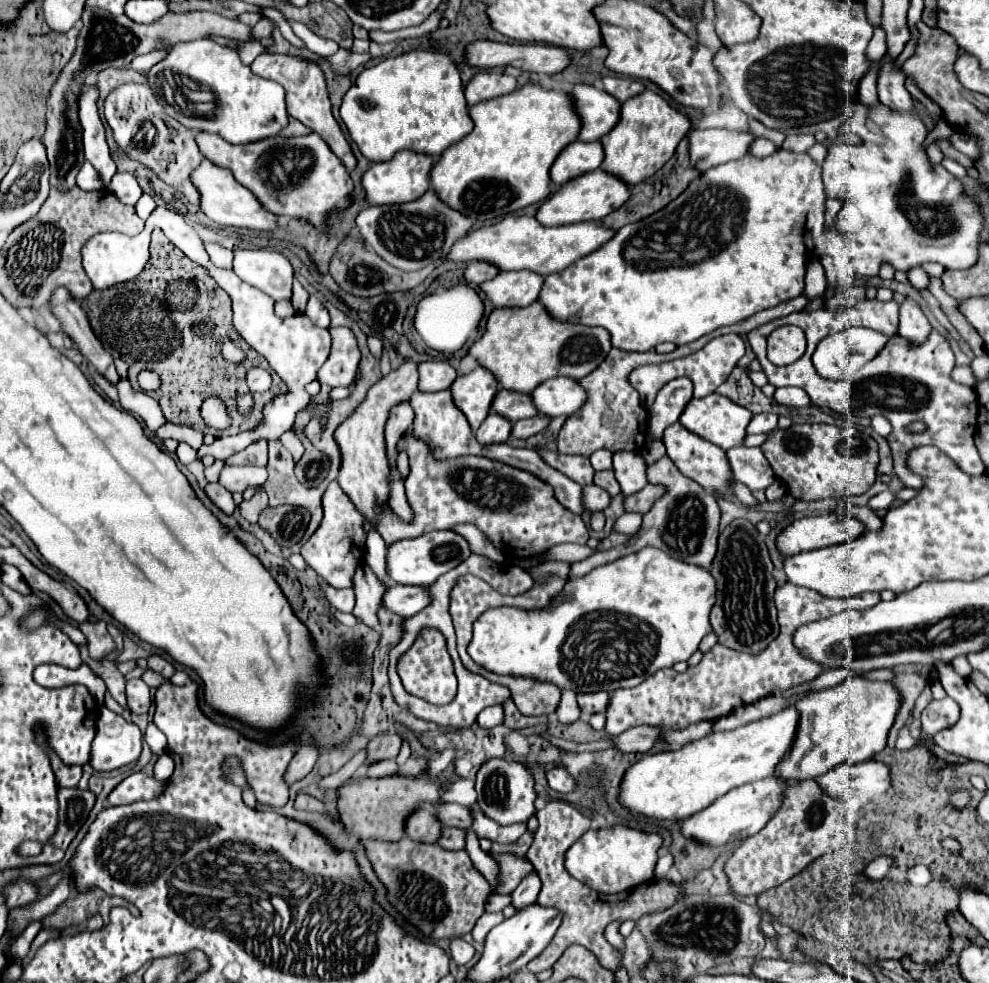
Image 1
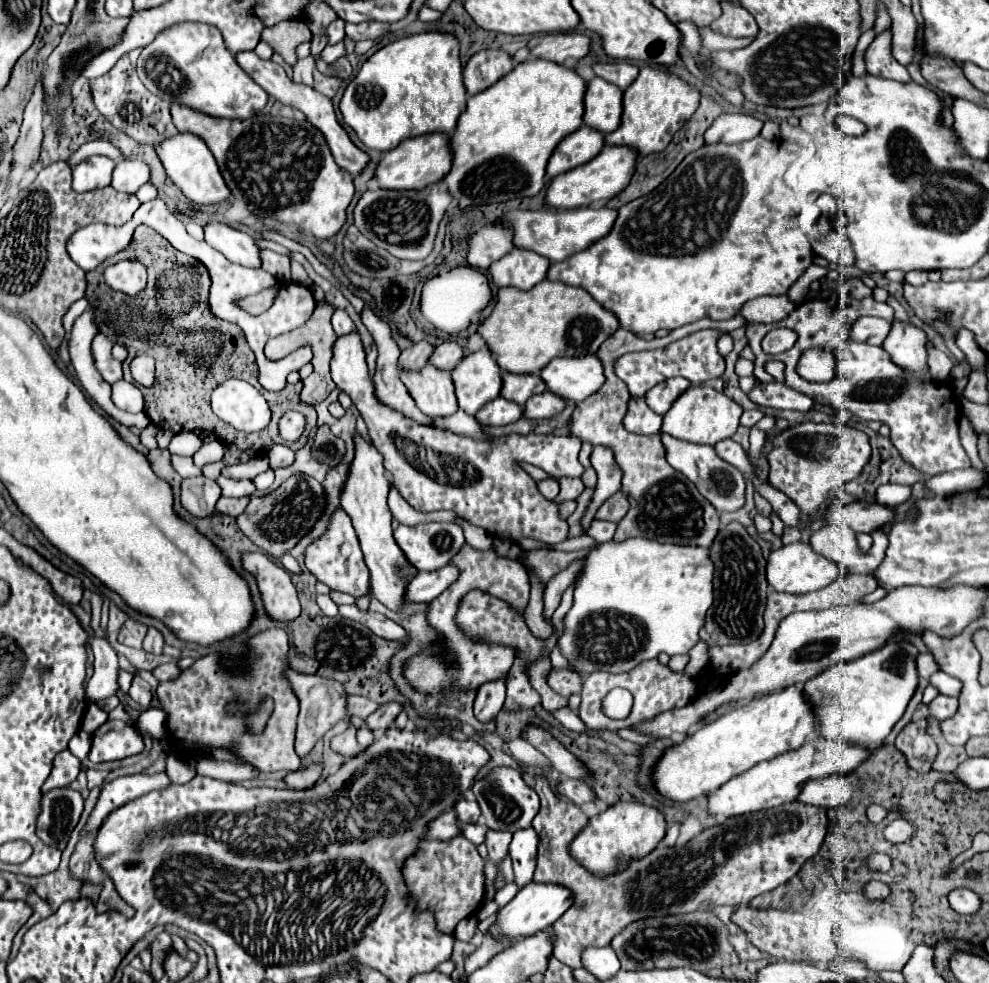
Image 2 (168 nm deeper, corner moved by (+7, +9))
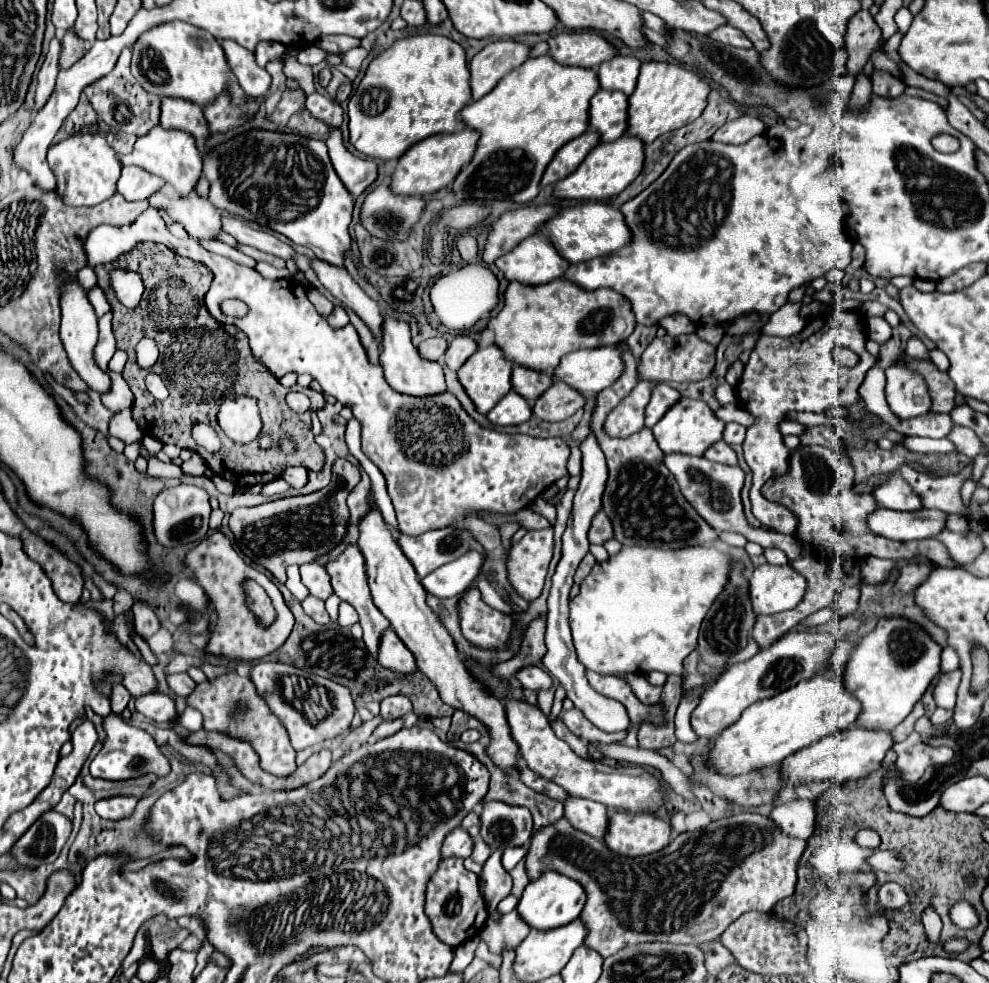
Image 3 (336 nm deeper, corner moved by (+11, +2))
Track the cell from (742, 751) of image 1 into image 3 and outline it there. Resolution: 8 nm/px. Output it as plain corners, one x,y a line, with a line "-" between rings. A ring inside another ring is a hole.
840,639
834,645
830,661
832,667
828,671
820,671
816,673
816,677
800,681
780,695
750,705
736,723
732,723
712,739
708,761
712,761
712,765
716,765
720,773
750,773
752,769
764,769
764,765
780,765
788,755
820,741
830,733
848,729
860,713
858,699
846,693
842,683
844,665
852,647
852,643

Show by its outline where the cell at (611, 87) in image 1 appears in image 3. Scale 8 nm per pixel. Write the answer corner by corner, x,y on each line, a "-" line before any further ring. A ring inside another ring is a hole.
614,57
596,67
602,89
614,89
630,95
636,89
640,61
634,57

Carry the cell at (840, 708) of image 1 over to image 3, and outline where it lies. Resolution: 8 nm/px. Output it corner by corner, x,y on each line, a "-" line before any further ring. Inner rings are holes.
882,619
876,629
854,647
844,671
846,691
862,703
856,725
892,731
902,723
916,701
922,699
930,681
940,673
940,651
940,645
914,623
906,619

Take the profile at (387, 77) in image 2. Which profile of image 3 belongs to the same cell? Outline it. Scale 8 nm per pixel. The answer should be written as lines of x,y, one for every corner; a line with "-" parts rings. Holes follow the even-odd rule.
412,35
398,39
392,47
370,61
364,79
348,101
350,143
372,159
398,159
414,143
436,133
458,133
464,129
460,109
470,101
470,73
466,67
464,49
442,35

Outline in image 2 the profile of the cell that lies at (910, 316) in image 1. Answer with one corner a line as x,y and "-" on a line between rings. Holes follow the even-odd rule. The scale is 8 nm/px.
894,322
884,340
884,350
896,366
910,370
916,380
932,380
926,362
926,342
926,334
914,324

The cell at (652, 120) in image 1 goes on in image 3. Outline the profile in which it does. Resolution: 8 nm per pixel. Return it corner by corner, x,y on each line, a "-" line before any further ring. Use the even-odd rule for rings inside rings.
644,63
640,67
638,85
634,93
628,97
628,129
626,135
638,137
644,145
656,141
656,137
676,131
690,121
698,119
706,107
706,97
710,87
698,77
696,71
684,69
680,65
670,63

